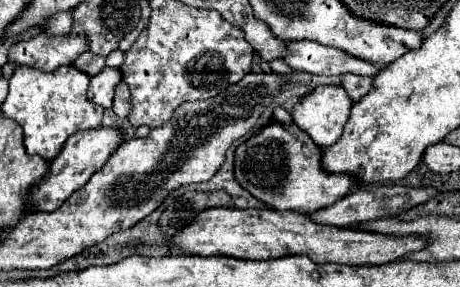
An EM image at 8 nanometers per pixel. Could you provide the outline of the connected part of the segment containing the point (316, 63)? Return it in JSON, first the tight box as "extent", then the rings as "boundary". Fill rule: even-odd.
{"extent":[282,40,378,76],"boundary":[[[310,40],[302,42],[286,42],[282,60],[292,70],[304,70],[312,74],[362,74],[374,76],[378,70],[372,62],[354,58],[338,48],[314,44]]]}

